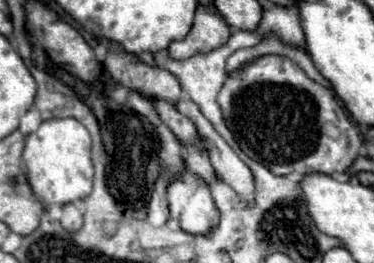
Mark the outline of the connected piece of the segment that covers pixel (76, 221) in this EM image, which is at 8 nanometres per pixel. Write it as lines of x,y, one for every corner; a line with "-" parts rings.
67,203
63,205
63,217
61,217
61,225
67,231
79,231
83,225
83,213
75,203

